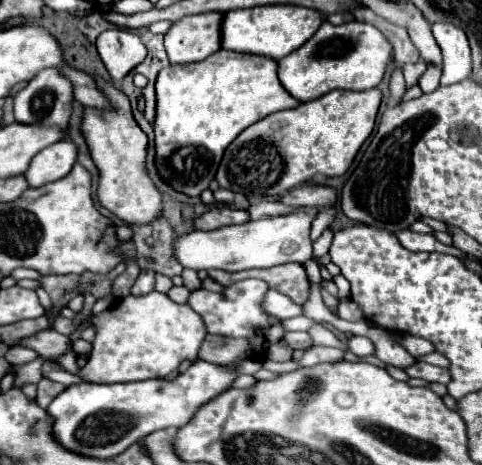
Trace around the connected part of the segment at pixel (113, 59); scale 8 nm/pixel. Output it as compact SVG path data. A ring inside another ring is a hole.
M108 29L98 37L98 53L114 83L120 83L146 59L146 47L138 35L126 29Z

